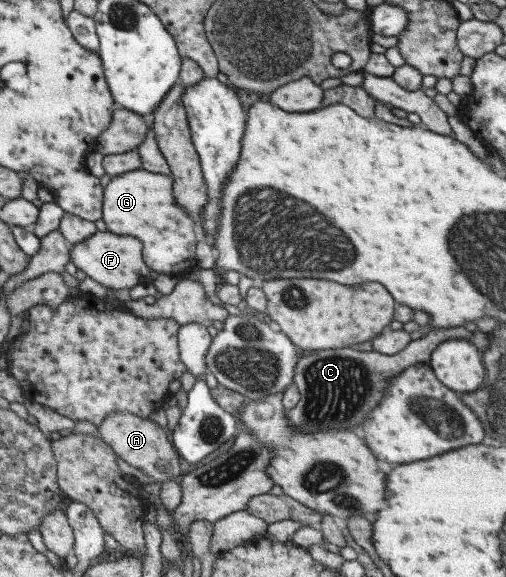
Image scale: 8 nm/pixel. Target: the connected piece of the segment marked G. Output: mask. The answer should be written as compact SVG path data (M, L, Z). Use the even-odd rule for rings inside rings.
M131 170L111 178L102 188L102 220L113 234L133 236L143 244L143 262L157 273L180 277L197 265L195 259L194 222L175 204L170 175Z

